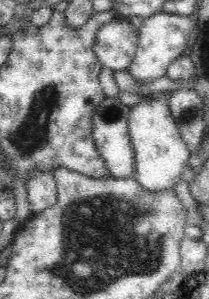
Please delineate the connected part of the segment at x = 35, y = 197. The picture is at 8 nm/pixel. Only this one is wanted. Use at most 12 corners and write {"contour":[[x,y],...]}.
{"contour":[[34,171],[24,180],[33,214],[58,201],[51,172]]}

